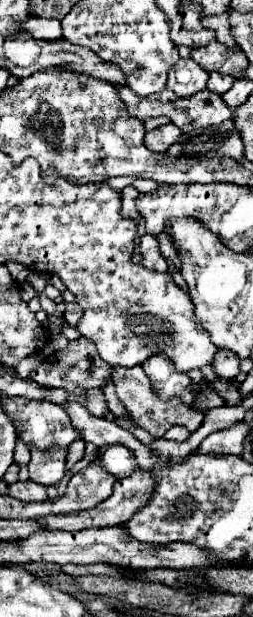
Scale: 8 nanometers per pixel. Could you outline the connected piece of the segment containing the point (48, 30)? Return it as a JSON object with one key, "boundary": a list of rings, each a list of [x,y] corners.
{"boundary":[[[27,17],[27,21],[23,21],[23,31],[31,33],[33,37],[41,35],[43,39],[51,39],[51,35],[55,35],[55,27],[59,27],[57,19],[45,19],[45,17]]]}

